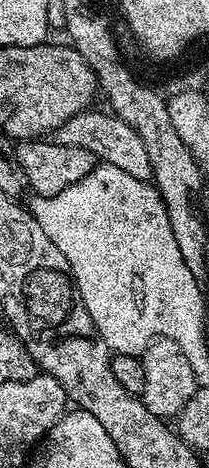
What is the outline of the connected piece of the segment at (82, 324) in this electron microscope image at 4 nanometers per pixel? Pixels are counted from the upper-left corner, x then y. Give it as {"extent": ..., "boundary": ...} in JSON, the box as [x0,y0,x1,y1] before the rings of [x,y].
{"extent":[19,268,105,346],"boundary":[[[37,268],[37,274],[31,280],[23,282],[23,305],[29,315],[27,328],[20,329],[19,335],[23,343],[35,340],[41,346],[51,346],[63,342],[63,340],[85,340],[89,346],[105,344],[103,338],[95,330],[91,322],[91,314],[87,314],[87,306],[83,306],[81,295],[77,293],[77,286],[68,271],[62,270],[57,278],[55,274],[49,276],[49,268]]]}

